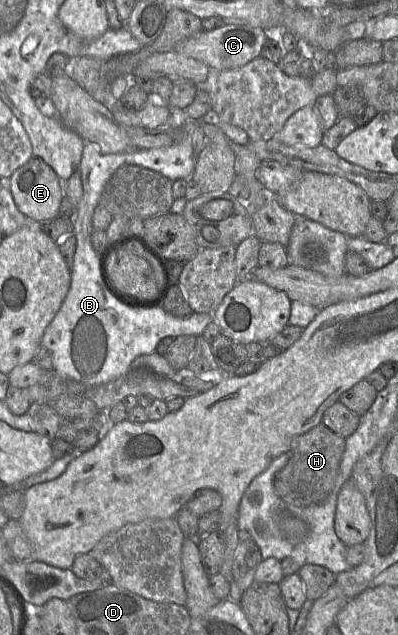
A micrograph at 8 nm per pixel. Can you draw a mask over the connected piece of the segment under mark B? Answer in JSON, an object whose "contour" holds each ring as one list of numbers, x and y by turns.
{"contour":[[182,127,177,129,179,136,176,142,171,146,159,148,134,149,123,153,104,153,97,143,85,142,78,167,82,179,83,196,77,204,74,214,69,216,73,221,74,234,77,239,74,263,71,268,71,286,60,310,47,327,42,339,42,346,52,353,53,369,75,381,85,384,102,384,117,379,130,372,131,363,137,357,155,352,157,345,163,338,180,335,202,335,208,324,213,321,213,315,207,313,193,312,189,317,179,318,171,315,164,308,130,308,120,303,103,282,100,255,91,242,91,234,94,230,92,224,94,210,100,203,107,180,119,167,126,164,143,166,161,173,172,181,190,178,195,166,194,150,184,129]]}

